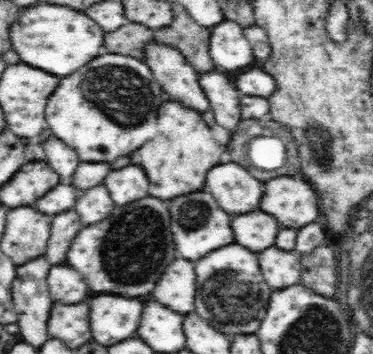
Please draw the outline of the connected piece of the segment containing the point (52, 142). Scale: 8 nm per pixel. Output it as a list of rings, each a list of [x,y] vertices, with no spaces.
[[[54,135],[43,141],[42,144],[44,153],[46,153],[46,163],[60,175],[62,183],[68,185],[70,175],[74,175],[74,171],[80,163],[76,151],[72,147],[68,147],[66,143],[62,143],[60,139],[56,139]]]

